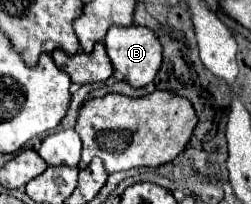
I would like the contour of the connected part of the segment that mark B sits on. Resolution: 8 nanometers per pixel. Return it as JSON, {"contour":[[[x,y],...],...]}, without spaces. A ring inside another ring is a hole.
{"contour":[[[140,25],[112,27],[106,33],[104,45],[106,45],[106,53],[112,61],[114,71],[120,73],[128,85],[138,89],[138,87],[146,87],[148,83],[154,81],[154,77],[160,69],[160,63],[162,63],[162,47],[150,29],[140,27]]]}

